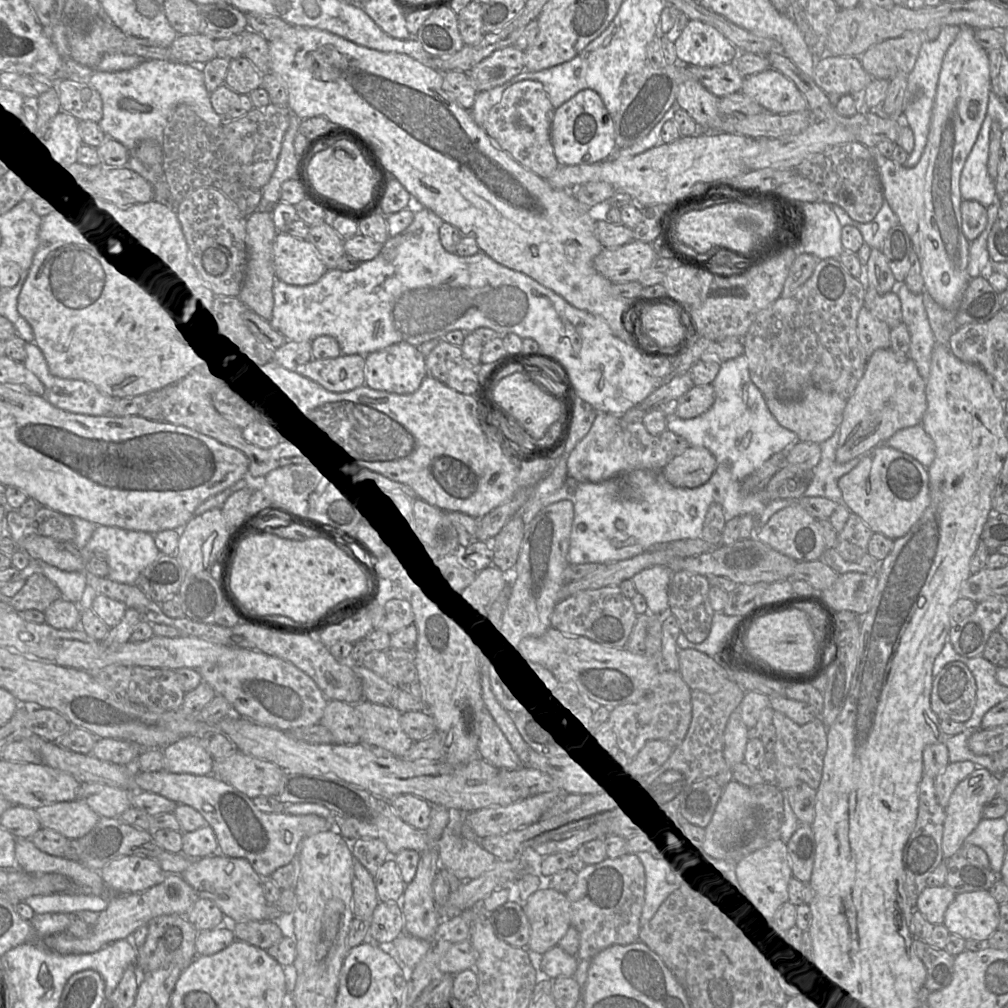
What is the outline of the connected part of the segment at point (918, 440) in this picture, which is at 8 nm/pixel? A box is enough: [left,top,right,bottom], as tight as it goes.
[881,424,935,468]

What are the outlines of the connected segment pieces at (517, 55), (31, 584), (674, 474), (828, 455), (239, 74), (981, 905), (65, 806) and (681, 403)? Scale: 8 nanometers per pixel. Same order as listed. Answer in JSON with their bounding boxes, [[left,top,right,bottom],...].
[[466,45,524,92],[2,570,61,612],[661,446,716,488],[803,428,862,504],[225,56,262,95],[943,890,999,940],[35,800,100,839],[674,384,714,419]]

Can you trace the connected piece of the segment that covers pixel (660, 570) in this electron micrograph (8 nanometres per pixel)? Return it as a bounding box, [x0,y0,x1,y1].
[631,565,671,613]

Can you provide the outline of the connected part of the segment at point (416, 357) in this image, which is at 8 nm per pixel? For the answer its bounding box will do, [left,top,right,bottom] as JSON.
[365,342,426,394]

